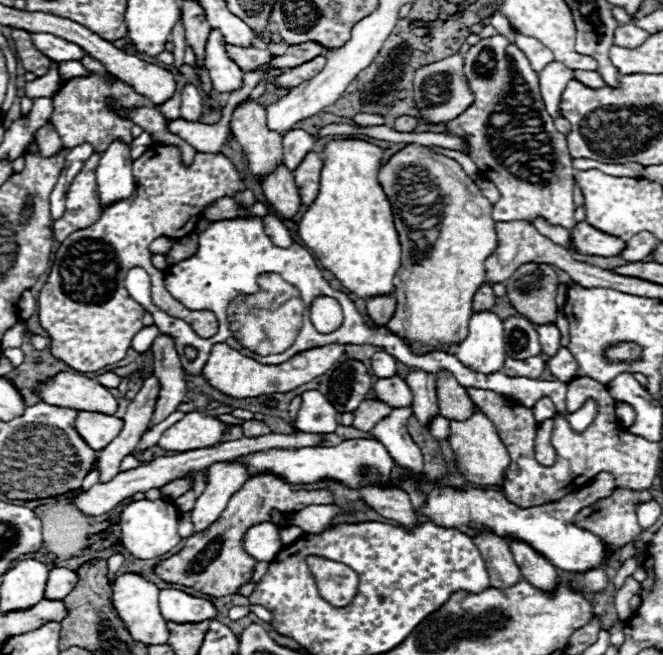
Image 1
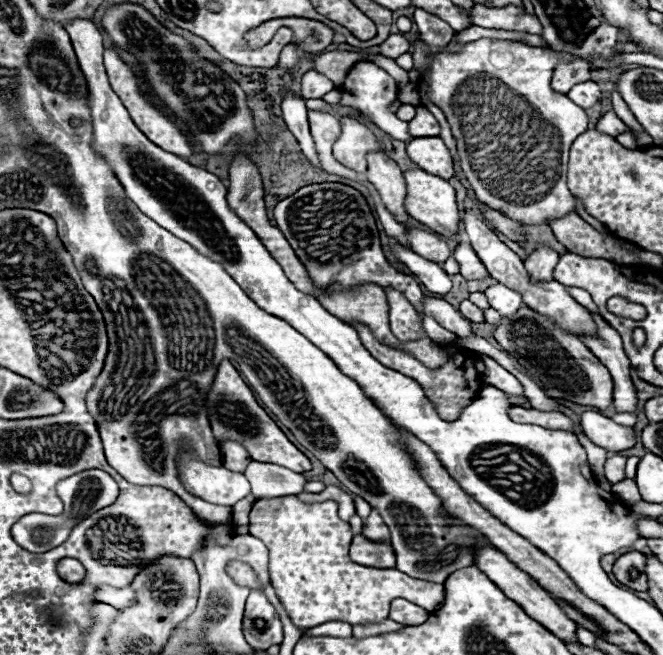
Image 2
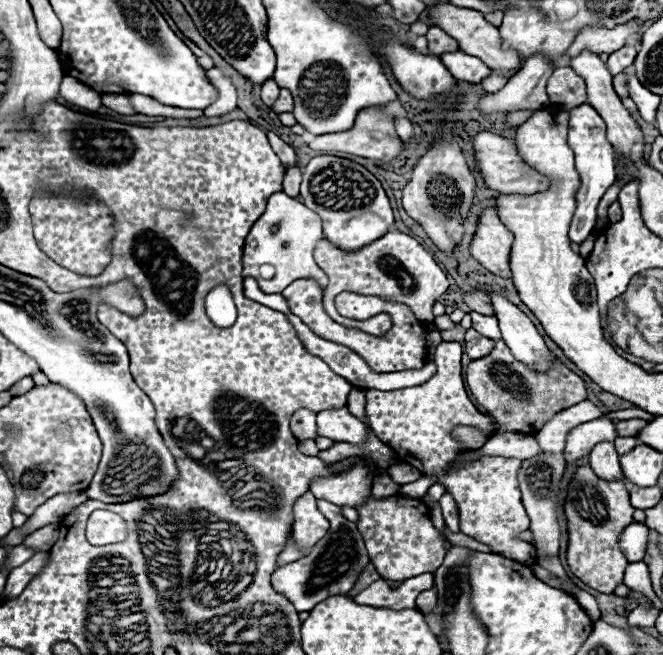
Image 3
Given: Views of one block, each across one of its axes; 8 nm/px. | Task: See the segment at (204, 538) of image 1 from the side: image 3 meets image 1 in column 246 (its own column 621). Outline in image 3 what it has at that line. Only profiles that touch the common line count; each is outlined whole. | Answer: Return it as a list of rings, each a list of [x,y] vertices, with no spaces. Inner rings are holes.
[[[580,464],[572,478],[572,498],[564,500],[564,514],[568,522],[568,550],[566,560],[574,576],[586,586],[612,594],[622,584],[626,566],[630,564],[618,550],[618,534],[624,526],[632,524],[632,504],[628,498],[626,484],[622,480],[602,480],[594,474],[590,464]]]

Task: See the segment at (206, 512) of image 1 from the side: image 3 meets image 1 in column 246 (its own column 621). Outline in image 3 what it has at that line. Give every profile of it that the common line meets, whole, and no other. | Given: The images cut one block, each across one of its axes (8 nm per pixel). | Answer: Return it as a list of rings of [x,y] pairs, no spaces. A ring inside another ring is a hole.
[[[598,442],[590,456],[588,456],[590,466],[602,480],[624,480],[620,472],[620,462],[618,462],[618,452],[614,450],[614,442]]]

